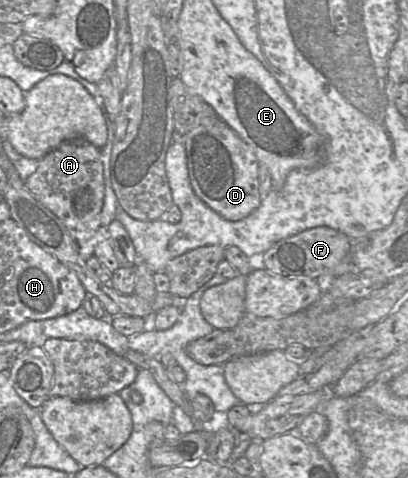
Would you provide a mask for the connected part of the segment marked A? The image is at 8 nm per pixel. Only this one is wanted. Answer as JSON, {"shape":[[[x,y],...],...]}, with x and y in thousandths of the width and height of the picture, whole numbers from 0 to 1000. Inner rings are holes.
{"shape":[[[206,289],[152,297],[96,333],[91,354],[59,379],[59,391],[150,460],[203,544],[230,533],[257,402],[248,310]]]}

